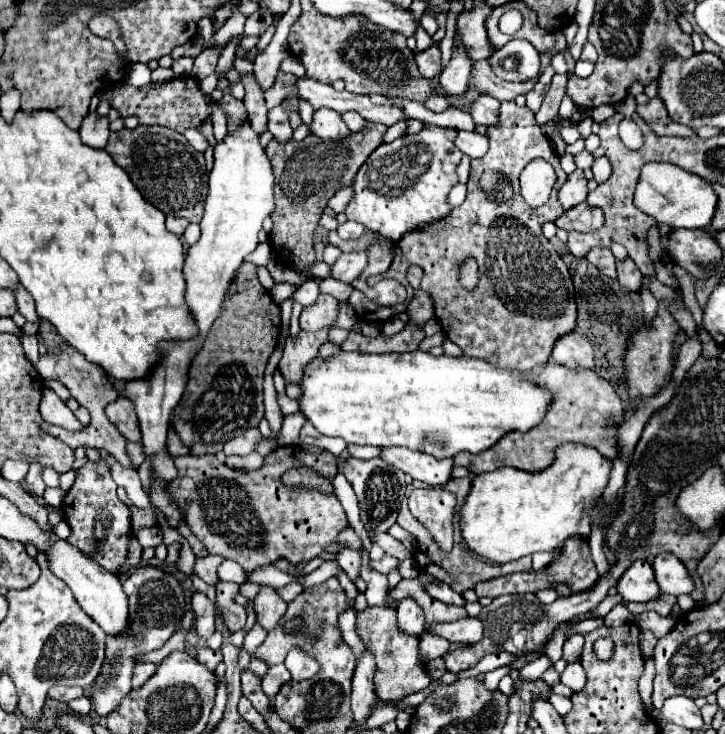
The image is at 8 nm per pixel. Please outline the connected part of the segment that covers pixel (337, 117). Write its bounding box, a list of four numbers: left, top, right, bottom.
[310,108,348,140]

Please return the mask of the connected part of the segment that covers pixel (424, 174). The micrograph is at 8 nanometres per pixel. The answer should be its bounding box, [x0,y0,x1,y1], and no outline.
[344,124,462,240]

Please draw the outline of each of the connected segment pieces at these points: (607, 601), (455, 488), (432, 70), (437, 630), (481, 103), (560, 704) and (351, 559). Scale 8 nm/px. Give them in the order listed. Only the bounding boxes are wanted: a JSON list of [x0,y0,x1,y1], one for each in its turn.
[[592,596,624,618],[446,478,472,504],[414,46,440,78],[430,616,482,644],[470,94,500,126],[550,694,572,716],[336,548,360,580]]

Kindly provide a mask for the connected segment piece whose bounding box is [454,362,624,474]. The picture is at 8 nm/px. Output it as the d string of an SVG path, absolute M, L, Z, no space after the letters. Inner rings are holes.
M554 362L544 364L542 368L538 368L538 372L530 372L528 378L534 384L542 384L542 388L546 388L552 394L550 408L546 410L542 424L538 424L538 428L532 428L530 432L508 432L508 436L502 436L502 440L498 440L494 448L488 448L478 456L470 456L470 452L462 452L454 456L454 466L468 466L476 474L490 472L500 466L512 466L512 468L536 472L536 470L544 470L546 464L552 462L554 448L564 442L580 442L592 446L610 460L618 456L616 430L606 426L606 418L614 416L614 420L620 422L624 404L620 396L612 390L608 380L600 378L592 370L574 372Z

